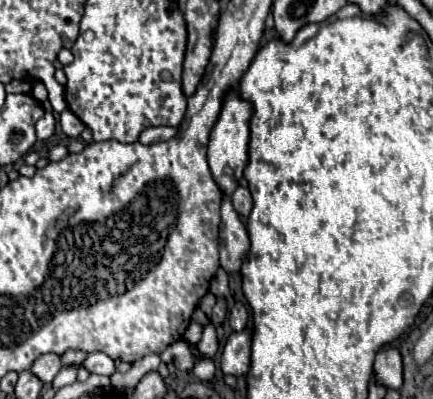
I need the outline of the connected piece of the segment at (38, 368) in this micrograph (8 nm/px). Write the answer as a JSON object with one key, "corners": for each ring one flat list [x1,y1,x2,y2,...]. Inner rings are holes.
{"corners":[[46,353,34,361,32,373,36,373,36,377,40,377,42,383,52,383,52,379,60,371,60,367,62,367,60,357,56,353]]}

